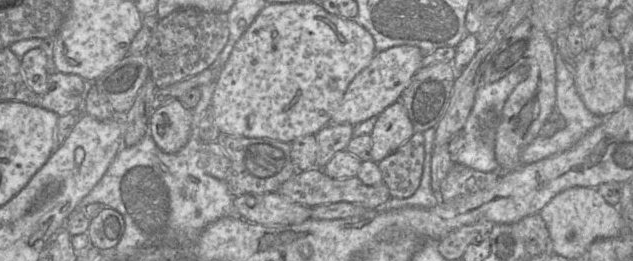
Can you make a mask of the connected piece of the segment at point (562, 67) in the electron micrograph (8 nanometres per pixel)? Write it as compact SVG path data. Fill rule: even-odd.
M555 54L555 68L556 68L556 110L564 118L566 126L562 130L558 130L551 137L538 136L528 146L526 146L520 156L521 165L531 164L542 159L563 153L571 149L577 144L585 135L587 135L594 128L599 126L603 119L606 117L600 117L591 113L584 105L580 98L573 76L572 67L564 60L559 54Z

